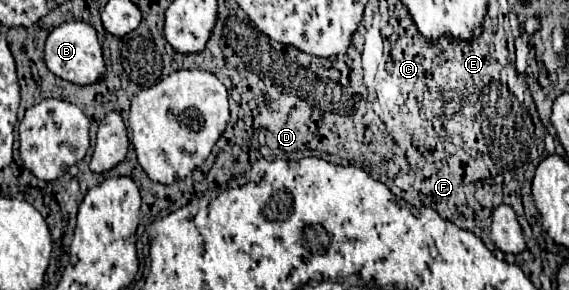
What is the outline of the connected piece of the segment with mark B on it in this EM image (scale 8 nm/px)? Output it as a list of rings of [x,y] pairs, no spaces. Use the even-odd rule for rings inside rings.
[[[63,22],[61,26],[57,26],[45,40],[45,56],[43,58],[45,58],[47,68],[55,76],[59,76],[67,82],[81,84],[81,86],[97,82],[105,72],[103,50],[97,40],[97,32],[91,24],[85,24],[85,22]]]

